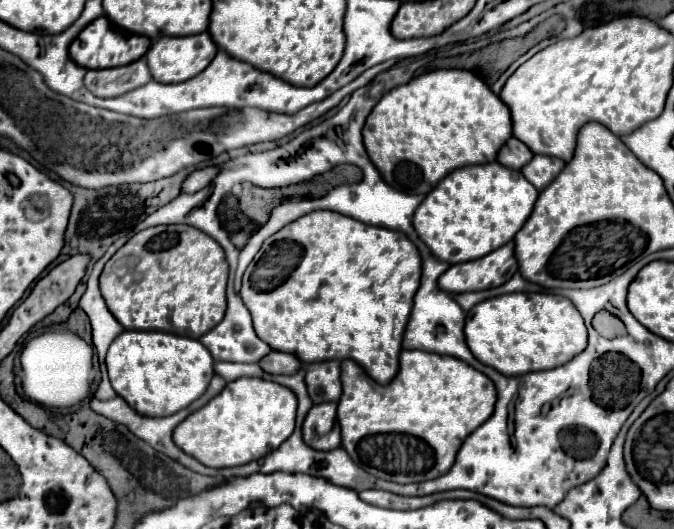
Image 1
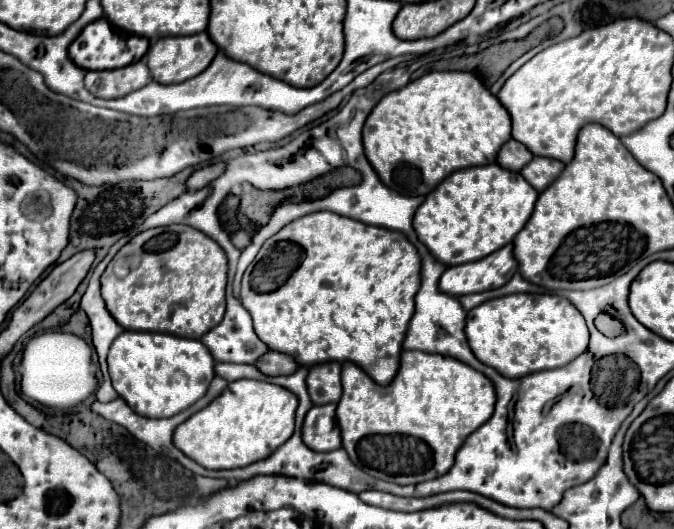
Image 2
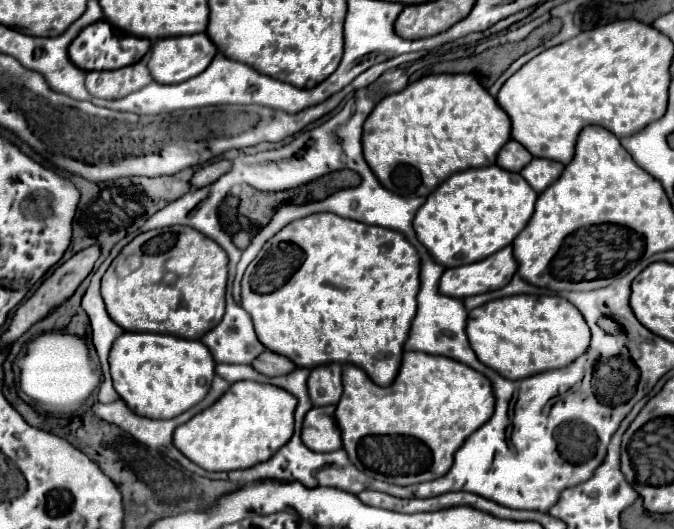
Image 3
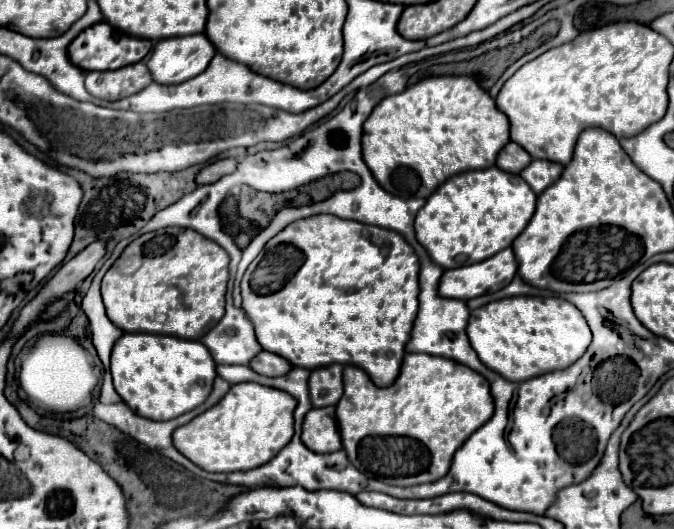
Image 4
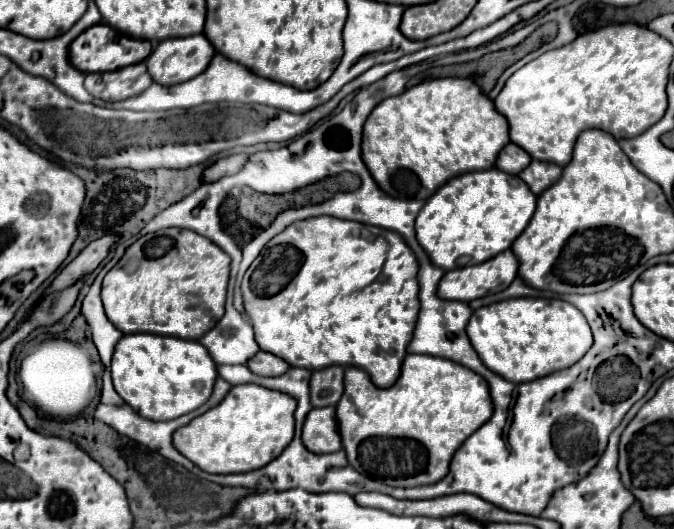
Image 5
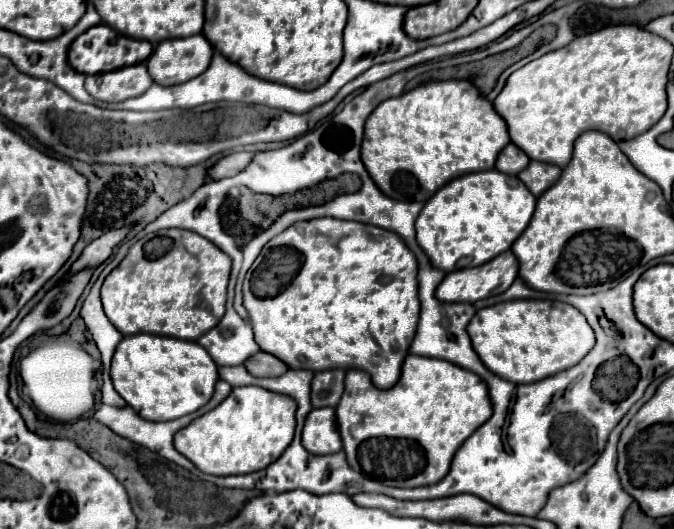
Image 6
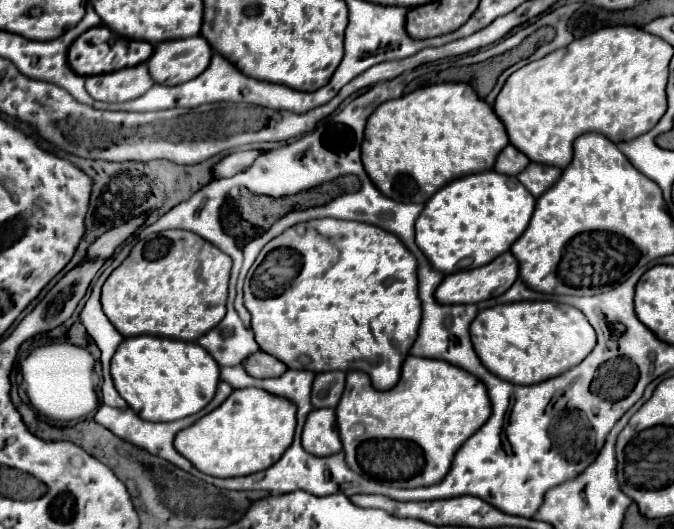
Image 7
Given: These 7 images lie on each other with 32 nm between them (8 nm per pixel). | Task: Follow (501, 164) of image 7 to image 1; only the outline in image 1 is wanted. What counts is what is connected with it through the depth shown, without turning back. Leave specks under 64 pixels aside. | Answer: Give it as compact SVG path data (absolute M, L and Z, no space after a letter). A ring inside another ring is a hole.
M510 138L498 152L498 162L504 164L506 168L516 168L520 170L524 164L528 164L528 160L532 160L532 152L528 146L524 146L520 140Z

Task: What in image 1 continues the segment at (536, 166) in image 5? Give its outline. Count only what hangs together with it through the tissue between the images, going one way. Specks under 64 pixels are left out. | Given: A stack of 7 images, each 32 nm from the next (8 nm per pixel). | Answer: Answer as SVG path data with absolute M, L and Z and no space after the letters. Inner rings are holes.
M534 156L522 168L522 174L536 190L544 190L560 174L562 168L564 168L564 162L560 158L554 158L554 156Z

